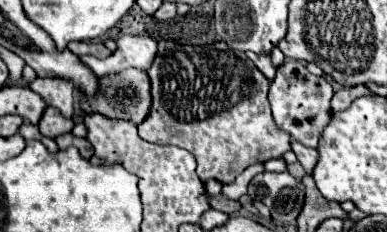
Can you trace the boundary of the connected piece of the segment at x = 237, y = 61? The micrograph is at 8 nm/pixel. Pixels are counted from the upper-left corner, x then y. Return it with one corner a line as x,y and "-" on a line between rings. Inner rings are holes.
162,39
158,43
158,53
148,67
148,75
152,81
154,105
150,111
150,119
146,119
146,123
138,127
140,137
148,143
176,145
190,151
198,161
196,173
202,181
216,179
220,183
232,183
246,167
282,157
284,151
290,151
292,137
274,123
270,113
270,81
256,69
246,53
230,49
224,41
194,47

